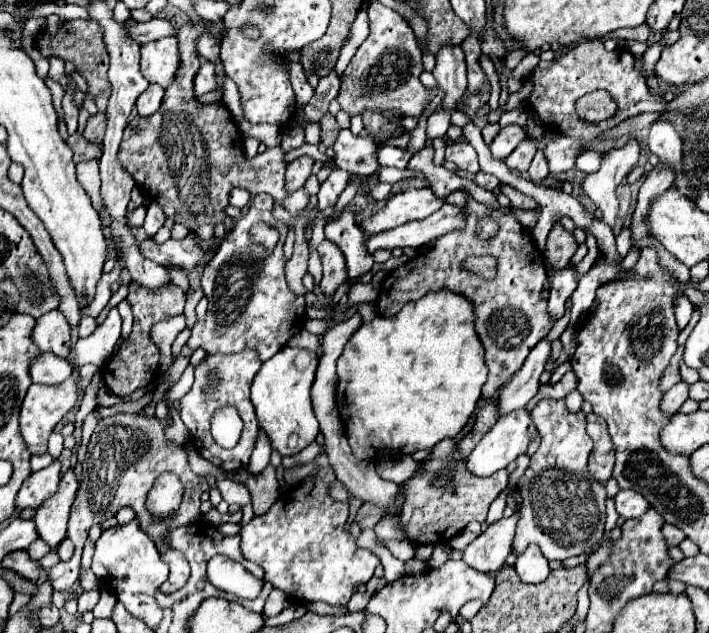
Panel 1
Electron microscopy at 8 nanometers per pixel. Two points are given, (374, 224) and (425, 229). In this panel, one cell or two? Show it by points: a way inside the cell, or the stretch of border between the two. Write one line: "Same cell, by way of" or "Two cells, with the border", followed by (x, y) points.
Two cells, with the border (372, 236), (395, 227), (400, 227), (409, 221), (426, 219), (435, 211), (442, 209), (444, 202), (446, 202)

